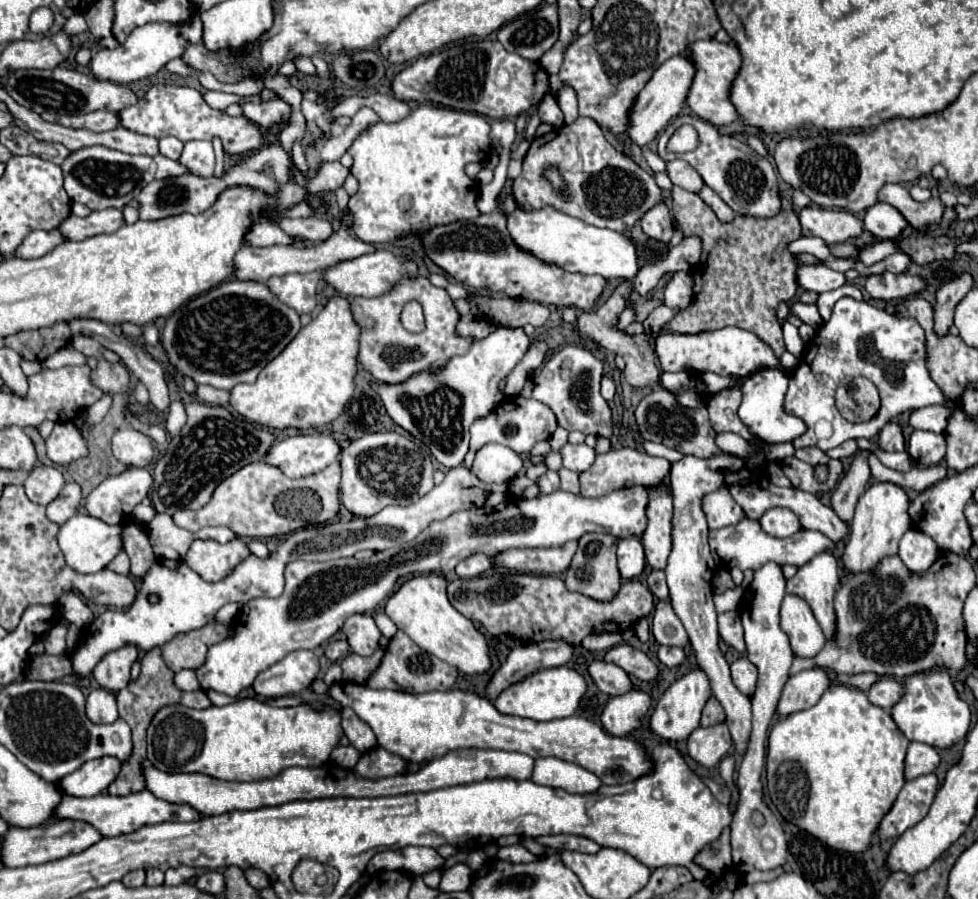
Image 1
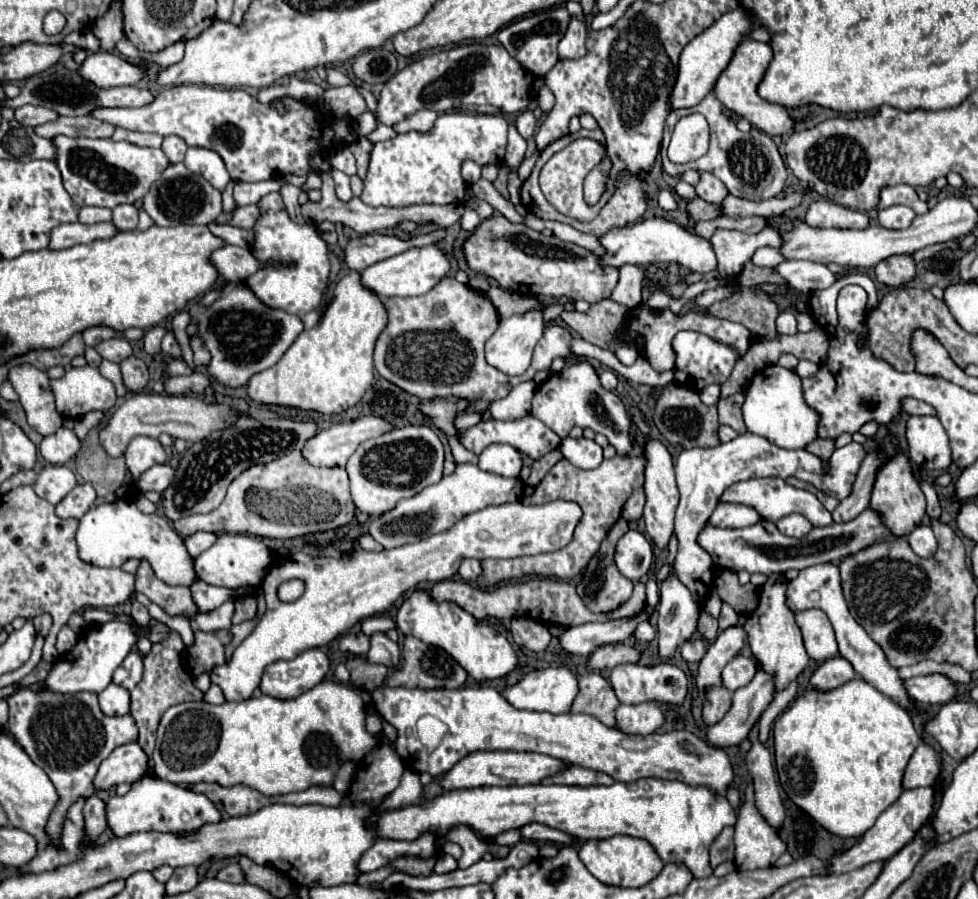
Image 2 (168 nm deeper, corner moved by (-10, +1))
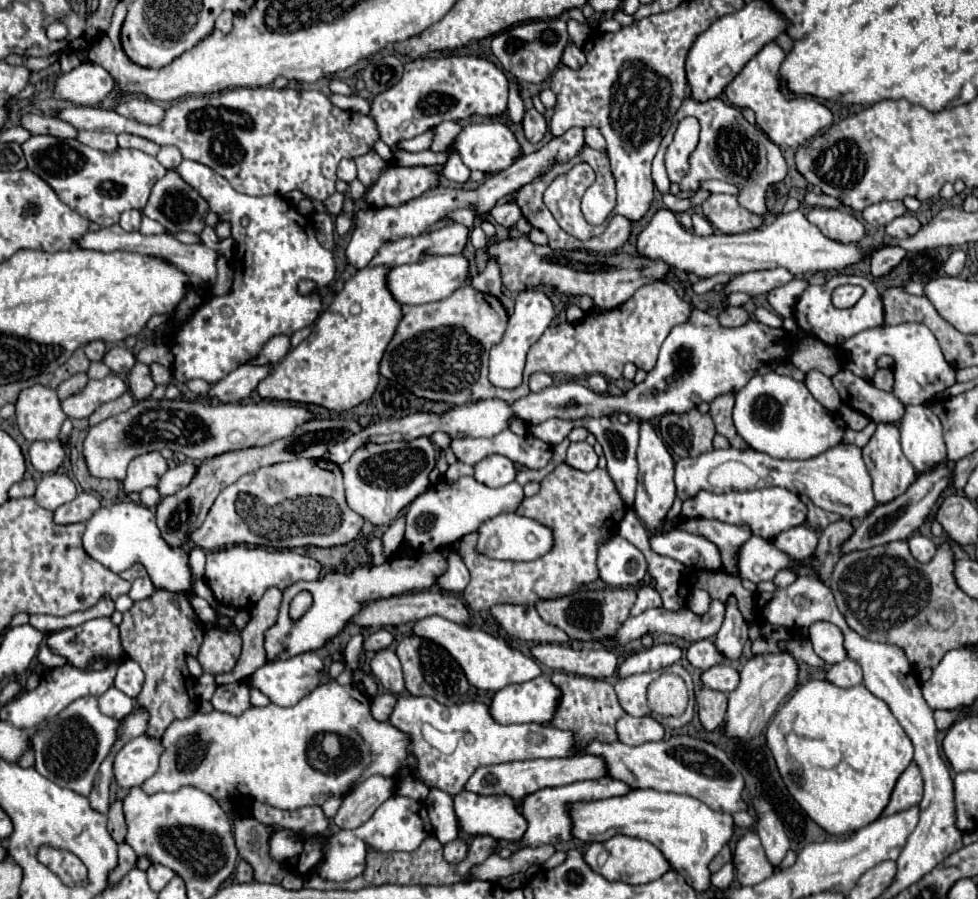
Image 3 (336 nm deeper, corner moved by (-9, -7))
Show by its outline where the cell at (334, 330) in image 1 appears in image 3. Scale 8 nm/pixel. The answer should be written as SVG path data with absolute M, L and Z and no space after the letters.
M390 266L358 270L318 316L310 336L292 348L276 368L272 368L270 376L258 384L258 394L270 400L318 404L336 412L370 400L380 380L380 360L404 316L402 306L386 286L388 272Z

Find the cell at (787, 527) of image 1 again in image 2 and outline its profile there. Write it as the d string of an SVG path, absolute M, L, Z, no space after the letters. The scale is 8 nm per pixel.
M789 514L777 522L777 528L781 534L787 534L791 538L803 538L803 534L811 532L813 524L801 514Z

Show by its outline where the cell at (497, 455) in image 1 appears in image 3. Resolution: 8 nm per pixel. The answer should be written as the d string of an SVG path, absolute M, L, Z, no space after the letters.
M488 456L484 460L480 460L474 466L474 478L490 488L498 488L498 486L506 486L508 482L512 482L516 476L516 468L514 462L508 460L506 456Z

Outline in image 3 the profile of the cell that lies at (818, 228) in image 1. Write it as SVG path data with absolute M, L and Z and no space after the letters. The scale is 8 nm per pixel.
M816 206L808 212L808 220L816 224L826 238L842 244L860 242L860 238L864 236L864 224L854 214L842 208Z

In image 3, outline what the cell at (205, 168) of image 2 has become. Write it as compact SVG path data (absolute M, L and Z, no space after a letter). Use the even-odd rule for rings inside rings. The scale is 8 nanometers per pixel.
M182 160L174 170L208 202L210 212L218 214L218 220L228 220L232 224L232 238L236 242L230 292L224 296L204 292L204 302L182 324L182 328L172 336L166 336L166 344L174 354L172 372L178 382L186 384L188 380L202 378L216 384L232 370L246 364L248 358L254 358L272 336L290 336L296 330L314 324L320 314L320 296L298 294L298 282L314 280L318 288L328 286L336 272L334 256L316 240L314 224L284 198L248 198L236 192L226 178L200 162ZM242 216L250 218L250 226L242 228Z

